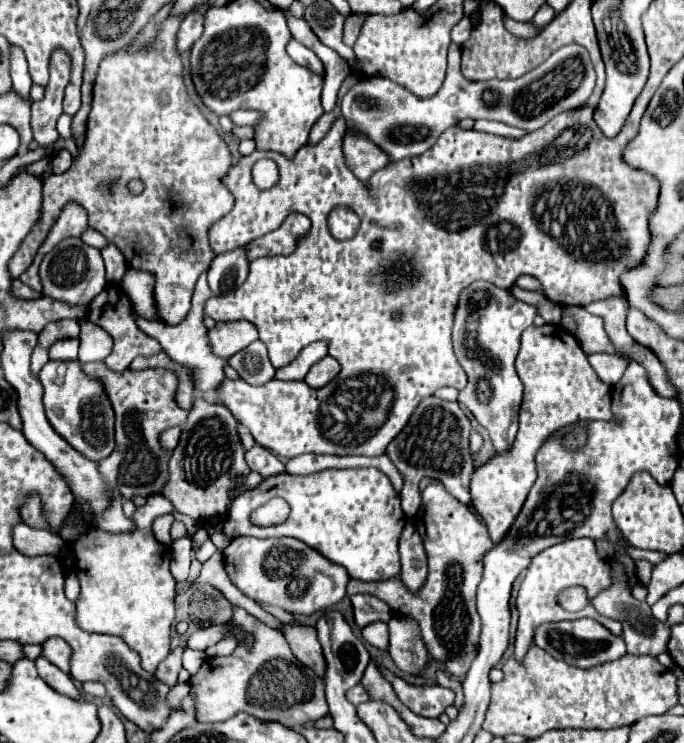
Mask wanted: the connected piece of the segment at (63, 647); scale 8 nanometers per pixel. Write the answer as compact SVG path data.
M51 638L43 644L43 654L65 674L69 674L69 658L71 658L71 646L61 638Z

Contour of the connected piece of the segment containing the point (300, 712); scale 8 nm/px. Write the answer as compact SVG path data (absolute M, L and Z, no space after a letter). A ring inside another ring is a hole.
M235 606L233 620L243 624L247 632L255 632L253 648L235 648L231 656L207 658L201 670L191 676L191 694L197 698L199 722L221 722L239 712L259 720L279 722L285 726L301 726L329 714L325 700L325 682L311 668L295 660L283 634L259 622L255 616Z

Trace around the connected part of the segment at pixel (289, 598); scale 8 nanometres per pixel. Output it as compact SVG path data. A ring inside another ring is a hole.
M287 536L233 538L233 542L225 550L225 570L231 582L245 596L257 602L281 606L291 614L313 614L319 610L327 610L329 606L343 600L349 582L347 570L343 566L331 564L325 556L315 552L311 546ZM297 580L303 580L307 584L293 584Z

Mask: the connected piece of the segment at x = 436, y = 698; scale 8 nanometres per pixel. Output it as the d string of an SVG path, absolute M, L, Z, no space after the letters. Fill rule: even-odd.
M389 670L381 672L387 676L387 680L393 684L393 690L397 694L397 698L417 716L425 716L425 718L439 718L447 706L453 704L455 694L449 688L443 688L439 684L435 686L411 686L401 678L395 678Z

